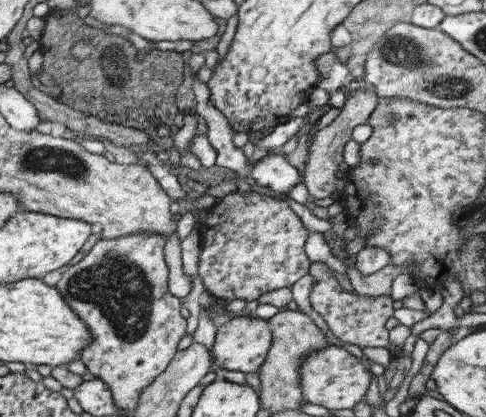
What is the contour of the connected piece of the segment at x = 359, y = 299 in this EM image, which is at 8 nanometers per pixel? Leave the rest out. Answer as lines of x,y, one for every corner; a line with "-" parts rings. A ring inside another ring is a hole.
312,261
307,273
312,277
312,288
309,303
312,310
318,313
328,330
338,341
360,348
384,348
391,356
400,356
400,346
388,346
388,334
384,327
387,318
392,316
392,298
390,296
366,296
344,291
338,281
331,275
324,263

